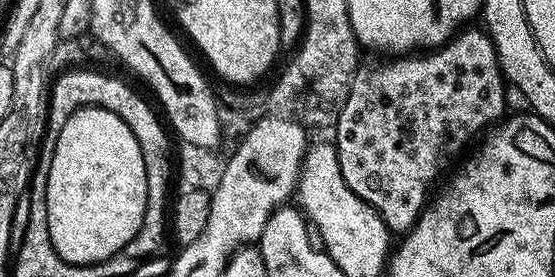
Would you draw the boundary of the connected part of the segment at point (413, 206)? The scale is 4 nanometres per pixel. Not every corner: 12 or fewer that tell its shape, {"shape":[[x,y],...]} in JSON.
{"shape":[[494,42],[359,66],[332,127],[348,189],[414,228],[507,114]]}

